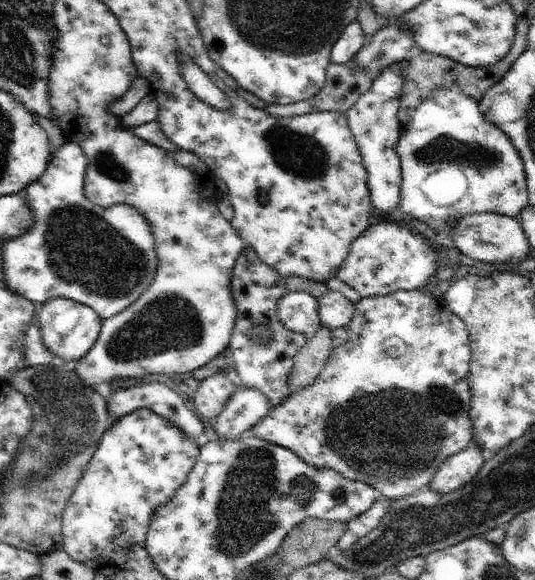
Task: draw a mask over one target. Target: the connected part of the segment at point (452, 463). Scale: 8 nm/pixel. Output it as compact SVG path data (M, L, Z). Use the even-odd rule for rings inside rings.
M467 445L465 449L450 456L437 469L427 488L446 495L463 488L484 465L484 454L480 448Z

